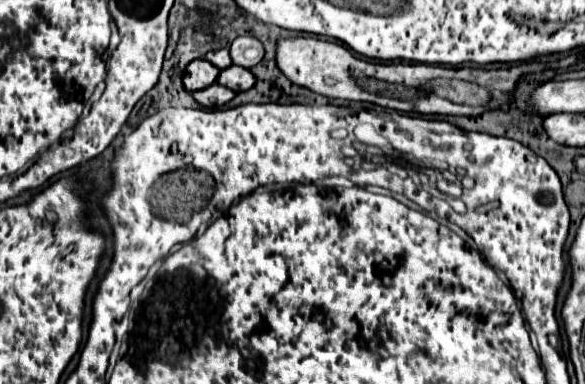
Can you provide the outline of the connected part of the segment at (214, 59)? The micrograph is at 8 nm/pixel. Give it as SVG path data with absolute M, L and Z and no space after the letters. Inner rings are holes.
M229 49L209 51L209 53L205 55L205 59L207 59L209 63L213 63L215 67L219 67L219 69L225 69L225 67L229 67L229 65L231 65L231 55L229 55Z

